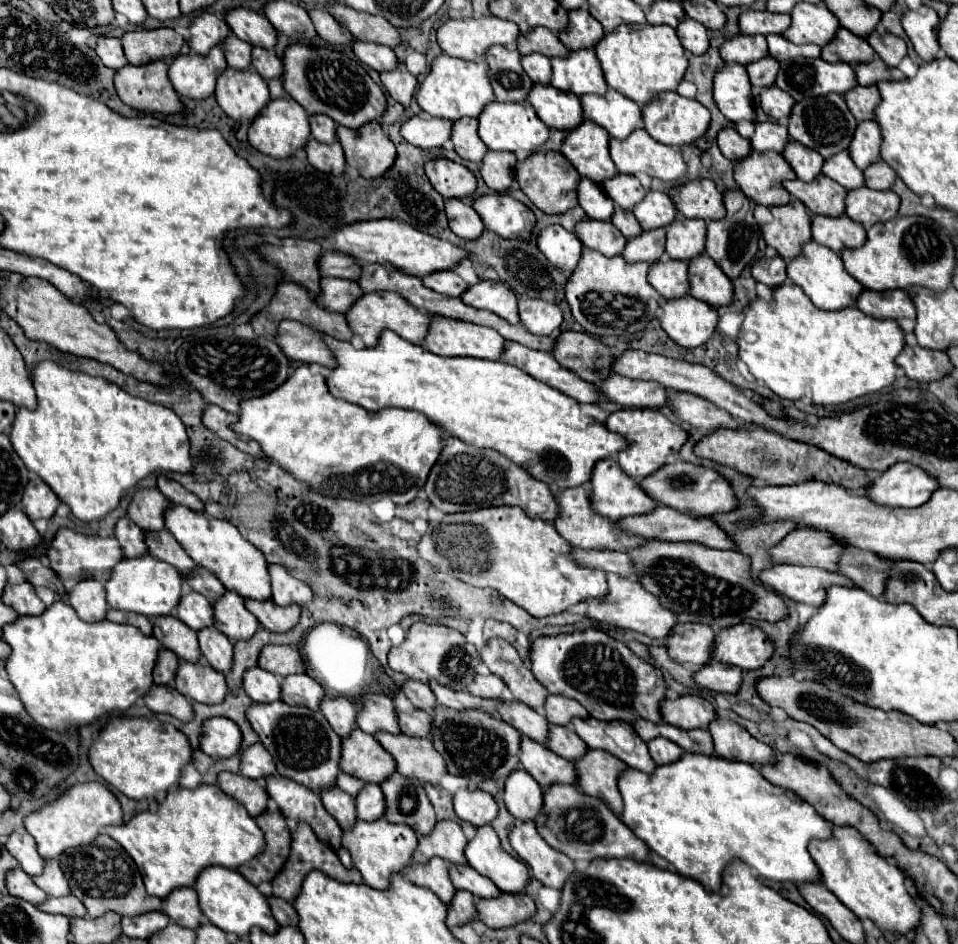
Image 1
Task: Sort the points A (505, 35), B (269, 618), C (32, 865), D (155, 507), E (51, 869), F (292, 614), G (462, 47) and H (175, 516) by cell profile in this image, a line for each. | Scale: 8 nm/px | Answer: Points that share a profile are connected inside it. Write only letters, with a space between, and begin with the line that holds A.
A G
B F
C
D
E
H

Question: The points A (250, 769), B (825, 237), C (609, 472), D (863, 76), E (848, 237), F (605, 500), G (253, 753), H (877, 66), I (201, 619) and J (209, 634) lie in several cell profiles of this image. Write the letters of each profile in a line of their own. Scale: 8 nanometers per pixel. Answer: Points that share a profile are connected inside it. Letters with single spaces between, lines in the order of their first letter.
A G
B E
C F
D H
I
J

